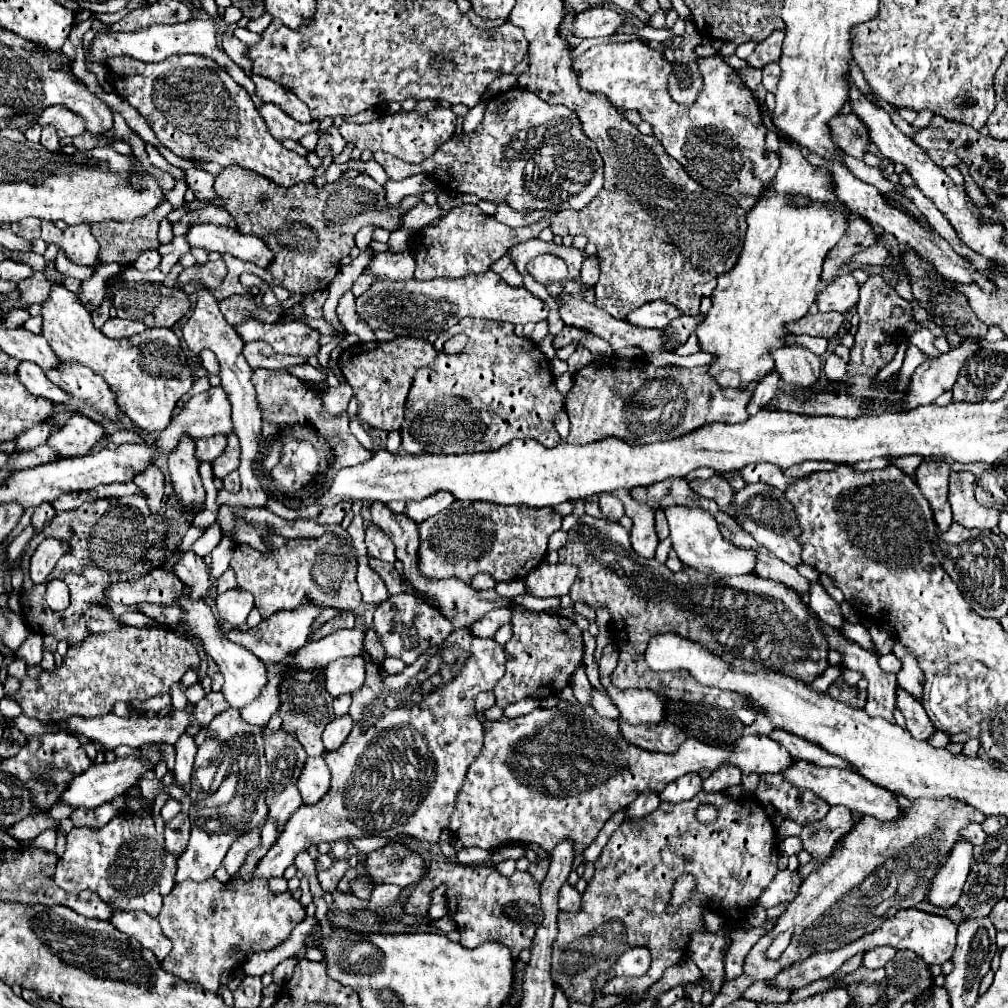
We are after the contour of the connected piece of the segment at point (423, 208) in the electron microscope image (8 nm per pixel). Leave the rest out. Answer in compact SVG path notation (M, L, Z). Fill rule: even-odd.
M417 203L415 207L411 207L411 209L401 217L401 225L403 225L405 229L419 231L419 229L423 229L425 225L433 223L439 215L441 215L439 205L429 207L429 205L425 205L425 203Z

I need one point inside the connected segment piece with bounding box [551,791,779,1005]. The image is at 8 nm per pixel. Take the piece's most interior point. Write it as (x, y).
(625, 904)

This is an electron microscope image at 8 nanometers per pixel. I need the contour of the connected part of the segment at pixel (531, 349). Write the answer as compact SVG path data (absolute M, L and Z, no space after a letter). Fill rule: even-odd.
M461 319L451 329L439 333L433 343L439 351L431 367L419 369L413 379L411 395L407 397L405 421L401 427L401 451L403 453L479 453L497 451L513 439L535 439L545 447L557 447L561 441L555 429L555 417L565 409L565 397L555 387L555 377L549 359L529 337L517 337L511 323L499 323L491 319ZM465 333L469 337L463 353L443 353L443 343L455 335Z

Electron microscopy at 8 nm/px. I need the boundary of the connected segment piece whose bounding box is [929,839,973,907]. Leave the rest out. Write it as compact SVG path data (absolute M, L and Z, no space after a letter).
M959 839L947 859L947 863L939 869L933 879L929 901L933 905L951 907L959 901L961 889L969 875L969 867L973 861L973 843L969 839Z

